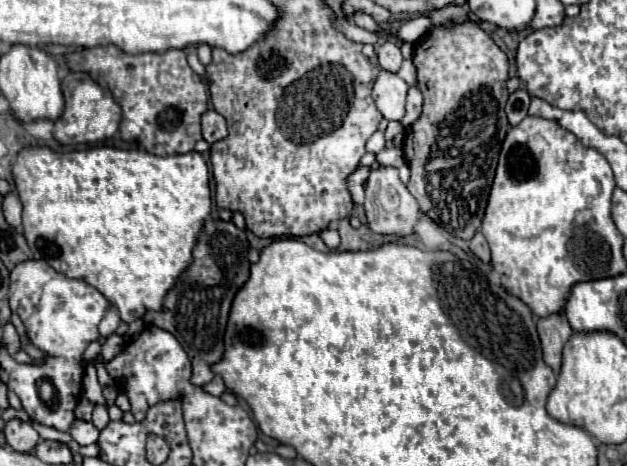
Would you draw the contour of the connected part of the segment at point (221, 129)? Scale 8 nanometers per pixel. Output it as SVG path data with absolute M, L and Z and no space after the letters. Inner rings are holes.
M208 108L202 114L202 136L204 136L204 140L208 144L214 144L214 142L218 142L218 140L222 140L222 138L228 136L226 120L214 108Z

